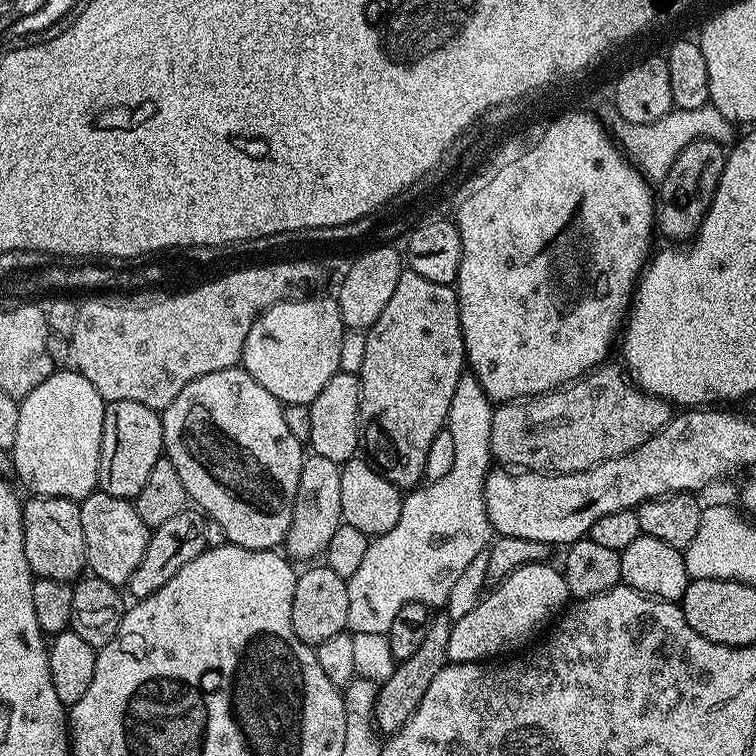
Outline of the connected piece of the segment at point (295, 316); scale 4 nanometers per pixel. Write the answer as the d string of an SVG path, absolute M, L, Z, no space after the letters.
M335 295L312 296L283 300L266 309L250 326L242 357L245 372L270 390L281 404L311 404L322 386L340 371L338 353L346 331L340 313L340 301Z

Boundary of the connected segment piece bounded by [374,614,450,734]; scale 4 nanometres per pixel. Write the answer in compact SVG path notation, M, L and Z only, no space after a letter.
M433 615L428 621L428 630L426 638L422 638L422 646L418 646L418 651L413 657L399 661L394 674L390 674L390 678L386 678L386 682L377 687L374 723L381 733L397 732L412 717L414 710L418 710L418 702L422 702L422 698L426 698L426 690L430 687L430 682L434 682L438 670L442 670L444 665L449 663L449 627L450 621L447 615Z

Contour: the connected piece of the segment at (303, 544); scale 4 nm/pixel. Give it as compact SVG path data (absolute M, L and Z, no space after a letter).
M315 454L305 459L302 474L298 478L298 494L292 511L290 530L283 542L283 547L288 548L287 555L293 561L308 560L311 556L319 557L330 546L334 530L338 530L342 523L340 467L341 465L330 462L330 458Z

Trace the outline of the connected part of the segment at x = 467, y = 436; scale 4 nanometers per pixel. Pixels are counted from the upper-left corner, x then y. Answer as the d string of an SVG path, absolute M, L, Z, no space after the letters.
M466 374L458 382L458 390L454 390L454 399L450 401L450 410L448 411L448 423L446 425L446 436L452 439L452 465L448 468L445 476L440 476L437 480L429 479L423 486L417 486L403 497L401 502L401 514L398 522L388 533L369 539L366 546L366 554L362 557L362 562L358 566L358 570L350 577L348 582L348 597L350 598L350 610L348 611L348 628L352 632L361 632L362 634L386 634L390 630L390 626L394 622L394 618L398 614L398 610L402 610L402 606L407 604L427 604L429 606L447 605L450 598L450 590L454 590L454 582L458 582L458 578L462 578L462 570L466 570L466 566L470 566L470 562L474 562L474 558L485 555L488 543L494 539L492 531L492 523L488 517L486 510L486 502L484 501L484 480L493 467L492 447L490 446L490 422L494 411L493 401L489 400L487 394L482 390L482 386L477 382L476 377Z

